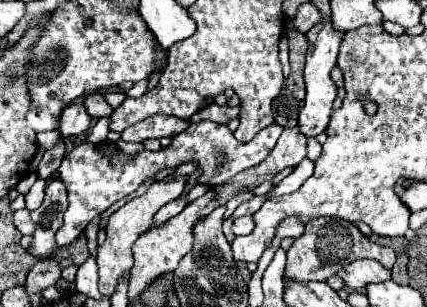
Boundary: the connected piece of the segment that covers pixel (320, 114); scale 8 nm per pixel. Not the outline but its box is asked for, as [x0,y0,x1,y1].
[298,16,344,136]

